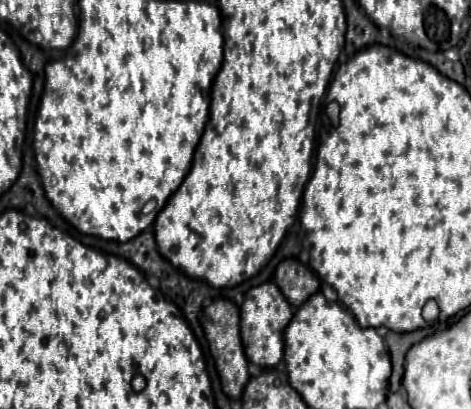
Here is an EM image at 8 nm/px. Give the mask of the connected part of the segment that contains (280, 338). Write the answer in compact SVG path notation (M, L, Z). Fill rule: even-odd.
M262 284L252 290L248 290L246 300L240 310L240 326L242 326L242 342L244 352L252 364L258 368L272 368L284 358L284 330L288 322L292 320L292 306L286 302L286 298L280 294L280 288L276 284Z

